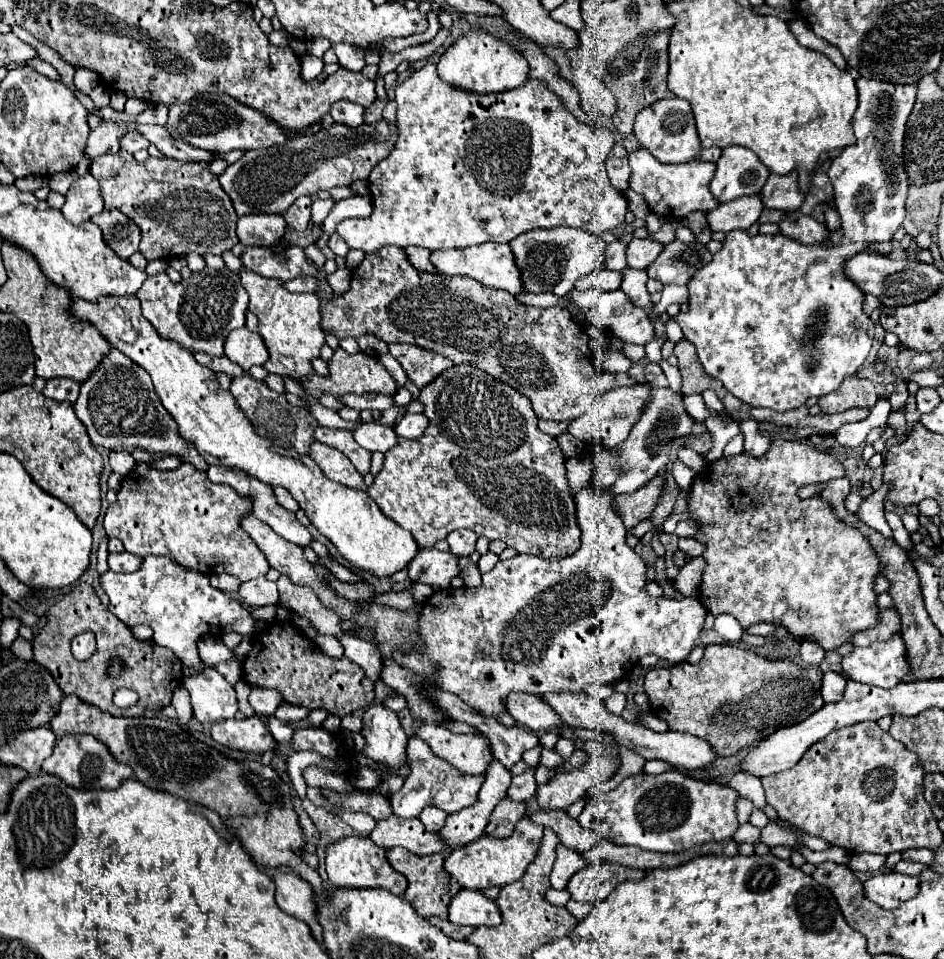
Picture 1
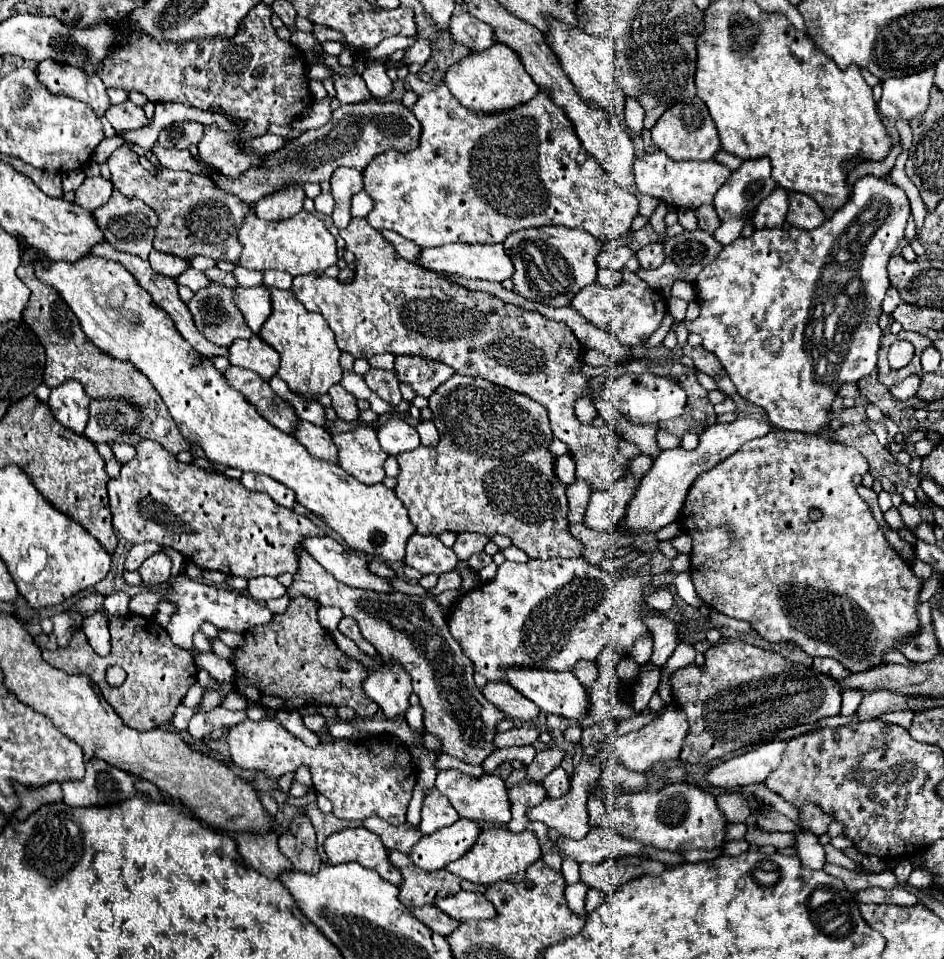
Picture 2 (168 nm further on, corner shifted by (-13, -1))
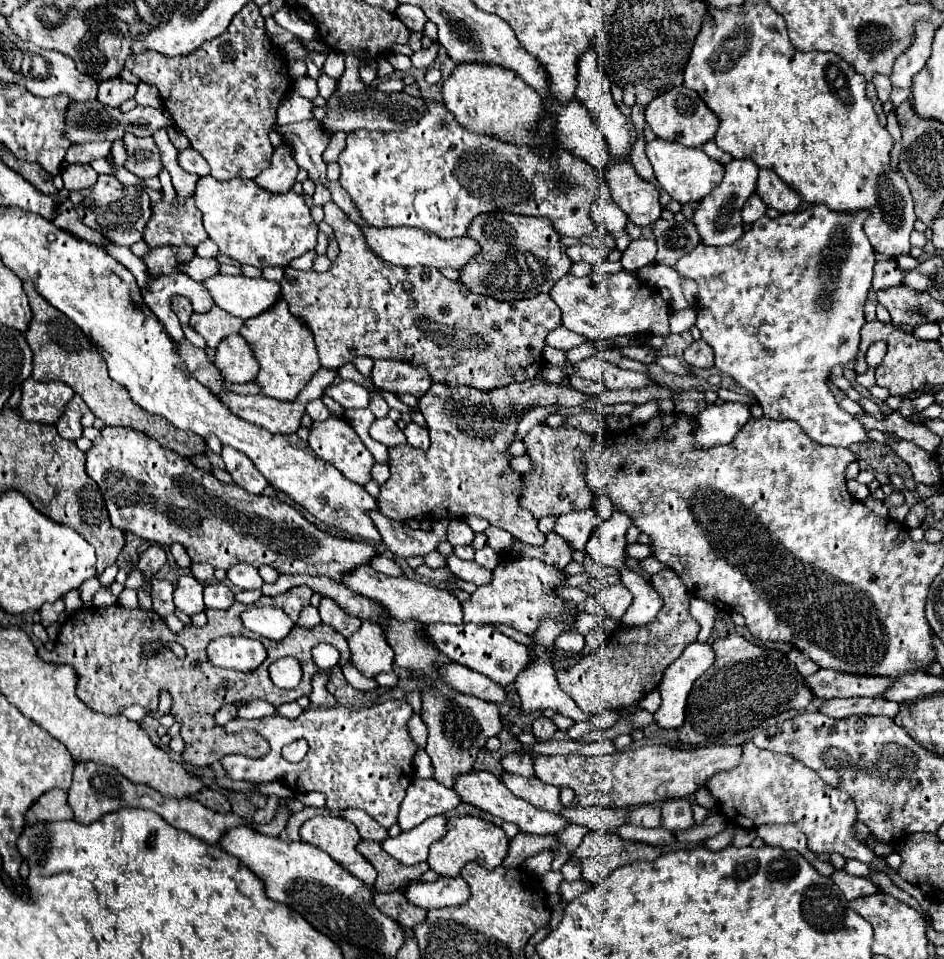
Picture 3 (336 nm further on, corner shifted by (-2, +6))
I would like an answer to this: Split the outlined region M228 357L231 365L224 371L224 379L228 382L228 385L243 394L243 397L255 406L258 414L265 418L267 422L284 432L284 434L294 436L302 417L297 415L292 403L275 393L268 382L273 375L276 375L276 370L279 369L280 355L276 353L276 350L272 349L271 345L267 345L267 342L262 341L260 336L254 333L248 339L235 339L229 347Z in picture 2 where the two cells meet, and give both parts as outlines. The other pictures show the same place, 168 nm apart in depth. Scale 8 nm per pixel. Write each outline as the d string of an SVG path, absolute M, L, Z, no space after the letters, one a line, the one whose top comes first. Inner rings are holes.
M255 333L248 339L235 339L229 347L228 357L231 365L253 370L267 381L276 375L280 365L280 355Z
M230 365L224 371L224 379L232 389L243 394L243 397L255 406L258 414L267 422L284 434L295 435L302 417L297 415L292 403L275 393L267 380L260 378L253 370L234 365Z

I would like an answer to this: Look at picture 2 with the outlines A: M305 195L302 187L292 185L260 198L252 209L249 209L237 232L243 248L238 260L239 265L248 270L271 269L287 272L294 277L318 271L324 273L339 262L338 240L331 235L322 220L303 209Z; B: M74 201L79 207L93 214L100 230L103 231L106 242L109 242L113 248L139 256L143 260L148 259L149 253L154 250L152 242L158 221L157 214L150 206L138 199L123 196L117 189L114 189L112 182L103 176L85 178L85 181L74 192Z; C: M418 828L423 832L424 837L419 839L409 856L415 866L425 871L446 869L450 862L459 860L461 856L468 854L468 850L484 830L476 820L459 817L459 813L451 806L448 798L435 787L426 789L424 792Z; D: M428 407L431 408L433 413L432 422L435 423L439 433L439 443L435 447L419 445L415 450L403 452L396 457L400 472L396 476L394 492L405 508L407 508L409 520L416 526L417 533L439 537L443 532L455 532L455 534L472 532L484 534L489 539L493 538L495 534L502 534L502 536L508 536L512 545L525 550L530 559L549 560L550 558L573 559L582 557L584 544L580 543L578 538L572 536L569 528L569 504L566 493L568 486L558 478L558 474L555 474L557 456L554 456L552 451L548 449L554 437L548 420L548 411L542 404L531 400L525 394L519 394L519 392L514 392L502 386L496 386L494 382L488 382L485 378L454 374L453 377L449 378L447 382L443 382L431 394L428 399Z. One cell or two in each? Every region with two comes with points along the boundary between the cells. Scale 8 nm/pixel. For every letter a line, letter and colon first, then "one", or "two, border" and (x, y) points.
A: two, border (252, 208), (259, 217), (275, 221), (290, 217), (302, 209)
B: two, border (114, 189), (108, 200), (92, 213)
C: two, border (459, 817), (448, 826), (441, 827), (424, 835)
D: one

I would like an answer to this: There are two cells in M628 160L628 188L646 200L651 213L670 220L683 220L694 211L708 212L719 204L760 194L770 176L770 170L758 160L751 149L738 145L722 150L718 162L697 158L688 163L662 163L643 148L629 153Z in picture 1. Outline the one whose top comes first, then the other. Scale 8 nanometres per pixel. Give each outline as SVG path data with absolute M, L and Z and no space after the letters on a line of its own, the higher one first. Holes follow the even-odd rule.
M732 145L722 150L709 188L715 201L725 204L744 196L760 194L768 176L770 170L751 149Z
M643 148L629 153L628 160L628 188L646 200L651 213L656 213L663 219L683 220L694 211L708 212L719 205L709 188L717 169L717 162L697 158L688 163L662 163Z

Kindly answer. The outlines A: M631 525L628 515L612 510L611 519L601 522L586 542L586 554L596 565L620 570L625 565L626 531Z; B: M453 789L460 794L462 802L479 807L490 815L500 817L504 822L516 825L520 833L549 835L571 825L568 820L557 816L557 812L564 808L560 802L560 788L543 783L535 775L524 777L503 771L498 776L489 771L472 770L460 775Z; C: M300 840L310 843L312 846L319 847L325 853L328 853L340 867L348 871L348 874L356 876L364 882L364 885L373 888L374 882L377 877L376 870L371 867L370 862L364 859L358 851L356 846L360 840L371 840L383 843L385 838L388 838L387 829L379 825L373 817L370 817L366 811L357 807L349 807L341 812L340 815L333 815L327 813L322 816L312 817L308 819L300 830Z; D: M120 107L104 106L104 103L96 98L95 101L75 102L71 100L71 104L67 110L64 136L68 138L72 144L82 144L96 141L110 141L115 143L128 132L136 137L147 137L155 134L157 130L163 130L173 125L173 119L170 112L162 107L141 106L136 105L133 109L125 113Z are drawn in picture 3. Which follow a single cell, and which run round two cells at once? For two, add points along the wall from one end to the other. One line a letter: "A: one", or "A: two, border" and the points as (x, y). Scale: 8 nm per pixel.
A: one
B: two, border (499, 776), (501, 782), (514, 794), (523, 798), (528, 803), (556, 814)
C: two, border (339, 815), (349, 820), (355, 826), (361, 839)
D: one

